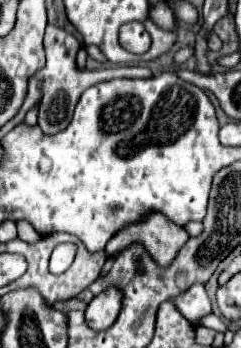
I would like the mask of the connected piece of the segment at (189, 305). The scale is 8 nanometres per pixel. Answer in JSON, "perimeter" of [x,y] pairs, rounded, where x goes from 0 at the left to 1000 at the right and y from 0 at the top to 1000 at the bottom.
{"perimeter":[[[801,816],[793,833],[768,833],[768,845],[710,856],[710,868],[734,879],[734,891],[751,891],[751,902],[801,937],[826,937],[834,914],[876,902],[876,862],[867,862],[842,816]]]}

